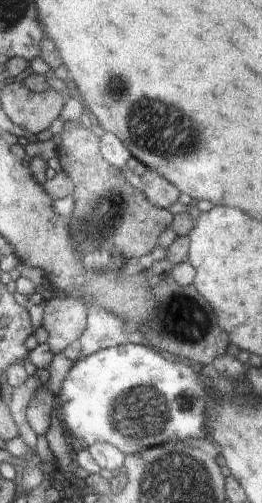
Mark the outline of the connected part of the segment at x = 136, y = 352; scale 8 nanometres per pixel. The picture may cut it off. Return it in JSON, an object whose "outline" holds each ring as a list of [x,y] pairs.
{"outline":[[[135,340],[118,347],[103,349],[100,353],[90,355],[88,359],[77,360],[64,381],[62,393],[58,396],[63,425],[70,434],[70,440],[76,443],[78,448],[88,448],[96,443],[110,443],[128,457],[132,457],[148,447],[164,445],[168,441],[174,442],[174,439],[202,437],[206,427],[206,405],[210,399],[208,393],[204,393],[202,385],[213,370],[205,364],[197,367],[188,363],[182,365],[178,361],[166,359],[166,355],[147,347],[145,343],[140,345],[140,341]]]}

